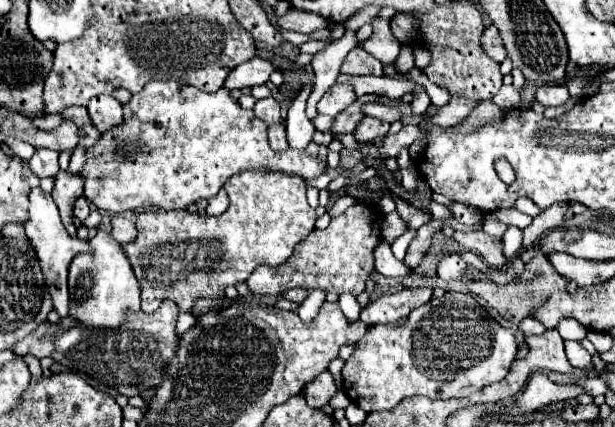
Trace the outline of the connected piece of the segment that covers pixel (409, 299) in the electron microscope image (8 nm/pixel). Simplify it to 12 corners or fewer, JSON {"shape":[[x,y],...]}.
{"shape":[[405,287],[371,301],[365,323],[393,323],[427,303],[429,287]]}

